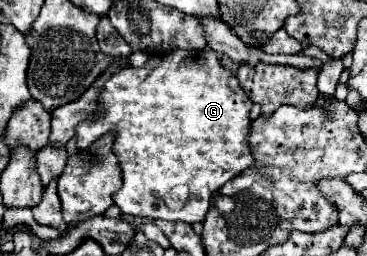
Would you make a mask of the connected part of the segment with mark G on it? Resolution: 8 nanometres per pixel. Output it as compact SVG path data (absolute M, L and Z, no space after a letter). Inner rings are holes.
M206 48L200 52L190 52L190 50L172 50L168 54L154 54L146 66L142 68L124 68L116 74L112 74L108 78L108 82L104 84L104 90L100 92L98 102L104 102L104 118L92 122L90 116L76 128L76 140L78 140L78 150L86 150L90 148L92 140L96 140L98 136L106 134L108 130L116 132L116 140L114 140L114 154L120 162L122 168L122 188L116 192L114 196L114 204L124 212L124 214L132 214L132 216L146 216L146 218L162 218L162 220L184 220L184 222L202 222L210 210L210 200L212 196L232 178L236 178L238 174L242 174L246 168L254 166L254 156L250 152L248 146L248 132L250 132L250 108L252 108L252 100L240 90L238 86L238 78L220 64L220 60L216 58L216 52Z

